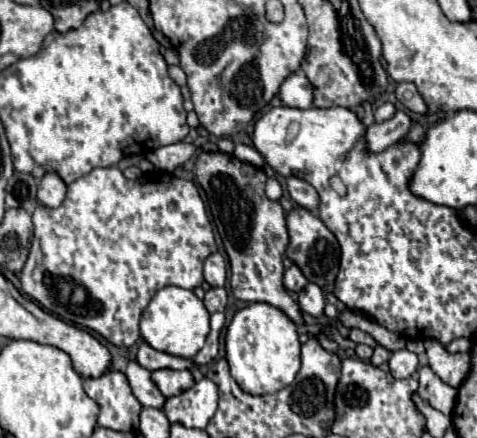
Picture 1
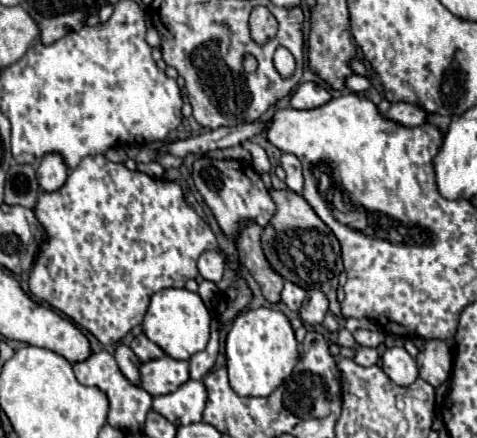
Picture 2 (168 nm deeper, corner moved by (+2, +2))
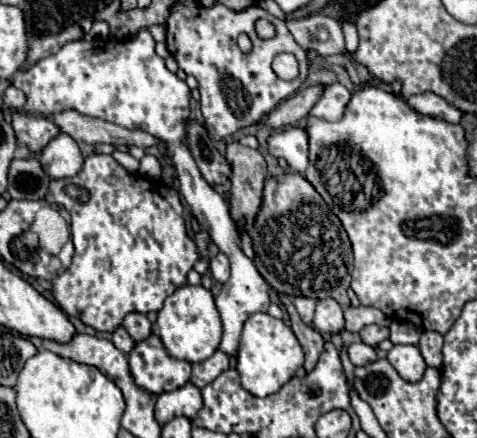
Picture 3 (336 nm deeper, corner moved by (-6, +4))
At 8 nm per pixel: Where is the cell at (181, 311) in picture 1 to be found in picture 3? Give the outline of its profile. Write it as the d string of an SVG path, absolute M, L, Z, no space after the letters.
M186 285L176 289L170 297L166 297L164 307L158 311L156 333L162 339L170 357L190 363L208 359L218 349L222 337L222 319L214 305L212 293L202 285Z

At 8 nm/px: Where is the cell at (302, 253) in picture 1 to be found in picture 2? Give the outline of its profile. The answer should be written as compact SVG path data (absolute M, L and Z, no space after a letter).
M270 189L270 197L276 205L276 213L272 215L272 221L262 229L262 249L272 265L272 269L284 277L286 281L292 281L294 285L300 285L302 289L320 289L330 299L330 311L334 315L340 315L340 303L336 301L336 289L338 289L338 275L344 271L342 257L340 257L340 243L330 231L330 227L312 211L312 207L306 203L306 199L298 193L292 193L290 189Z

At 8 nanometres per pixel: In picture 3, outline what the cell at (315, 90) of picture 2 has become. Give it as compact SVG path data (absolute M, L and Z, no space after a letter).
M340 83L324 85L324 93L318 99L318 103L312 107L310 115L322 117L322 119L328 119L328 121L336 121L344 113L344 107L346 107L350 97L352 97L352 93Z

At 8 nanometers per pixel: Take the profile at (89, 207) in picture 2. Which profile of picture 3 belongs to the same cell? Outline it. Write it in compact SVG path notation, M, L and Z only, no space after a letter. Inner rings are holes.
M92 153L84 159L84 167L78 175L64 181L52 181L46 195L48 203L62 205L72 217L72 241L74 257L70 267L52 281L52 295L60 309L68 315L76 315L82 323L94 327L100 333L114 333L128 313L150 313L160 311L164 299L176 289L188 285L188 271L200 261L198 247L188 235L184 205L180 193L174 187L166 187L156 181L146 181L138 173L124 169L112 155ZM76 185L88 191L88 201L78 201L70 197L64 187Z

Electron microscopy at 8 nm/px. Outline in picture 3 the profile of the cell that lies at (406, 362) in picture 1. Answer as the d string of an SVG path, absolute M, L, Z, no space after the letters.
M394 345L388 351L388 361L404 381L416 383L426 371L426 363L416 345Z

